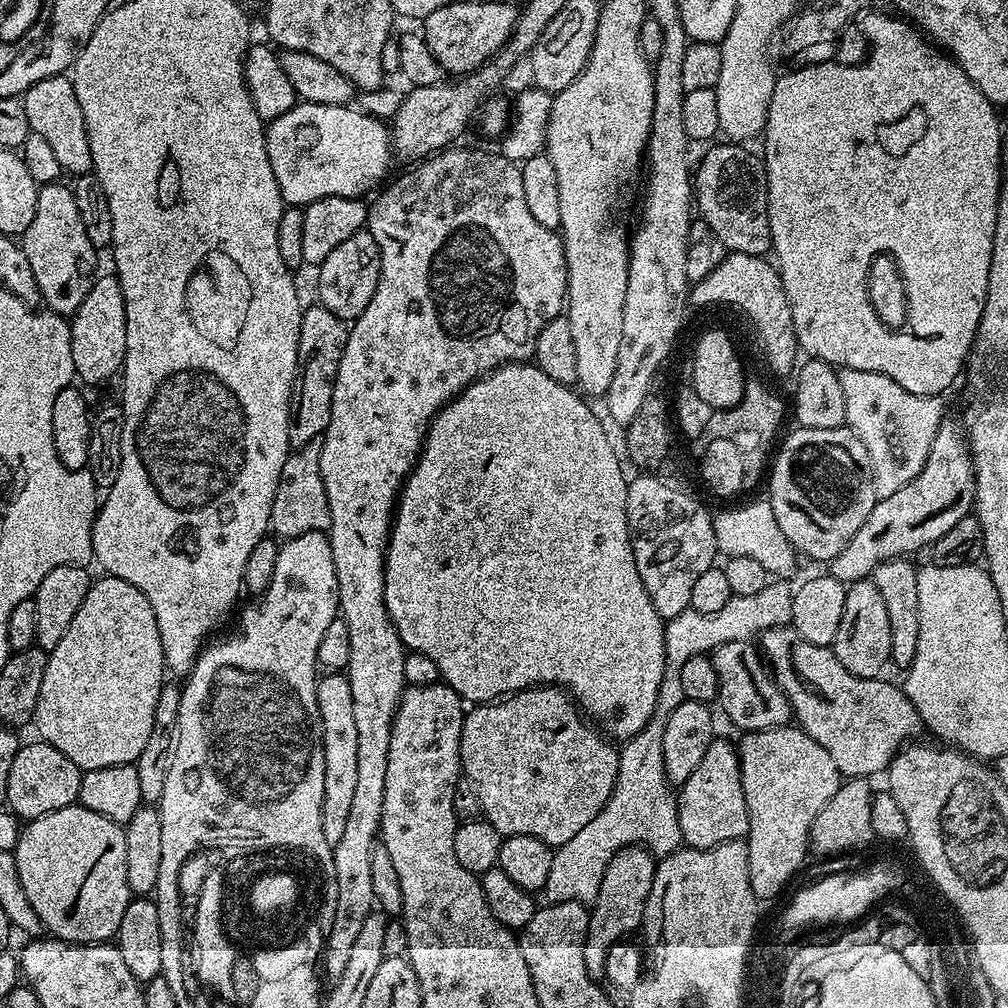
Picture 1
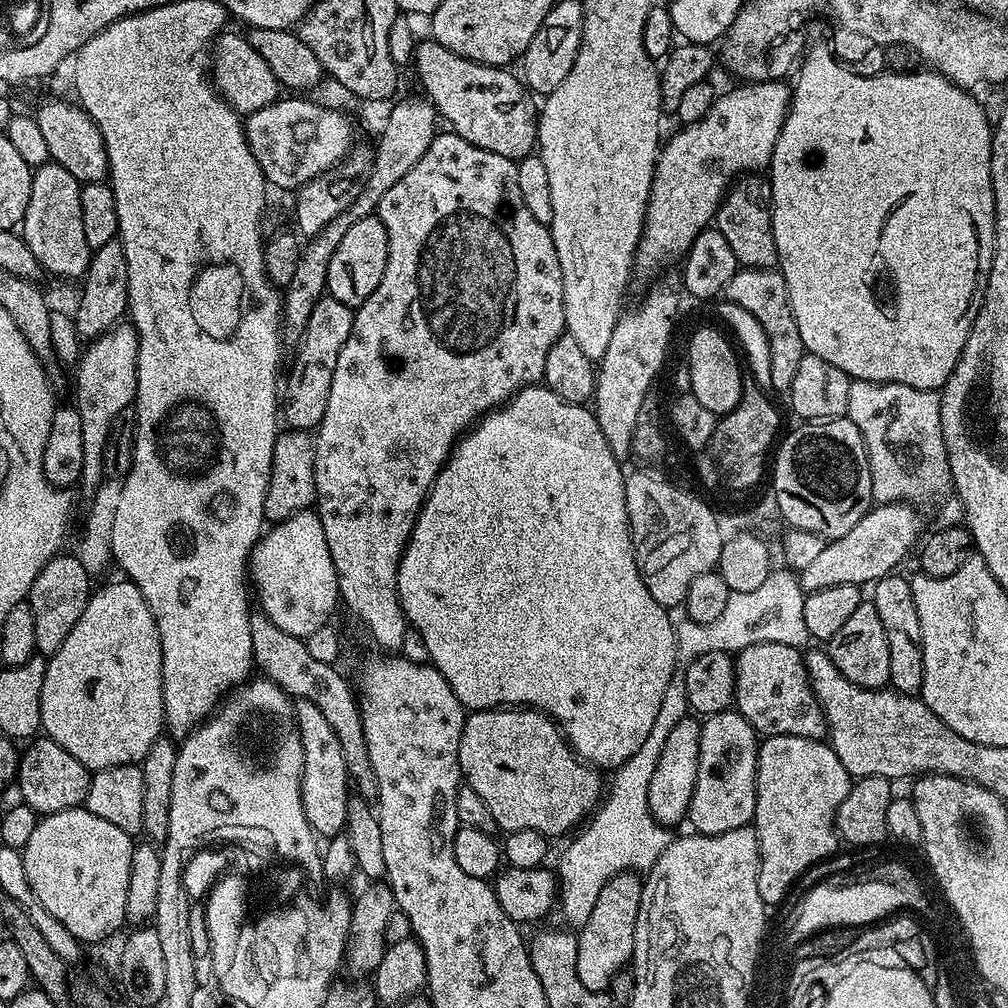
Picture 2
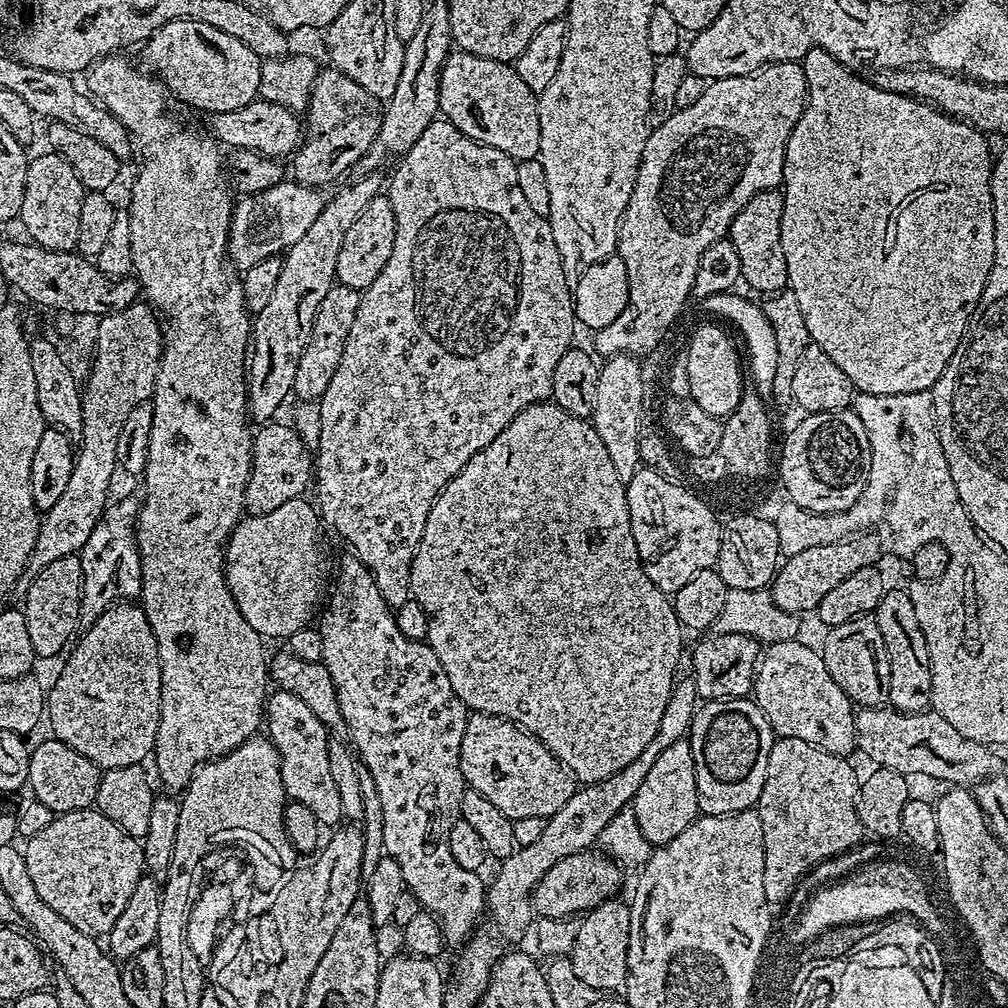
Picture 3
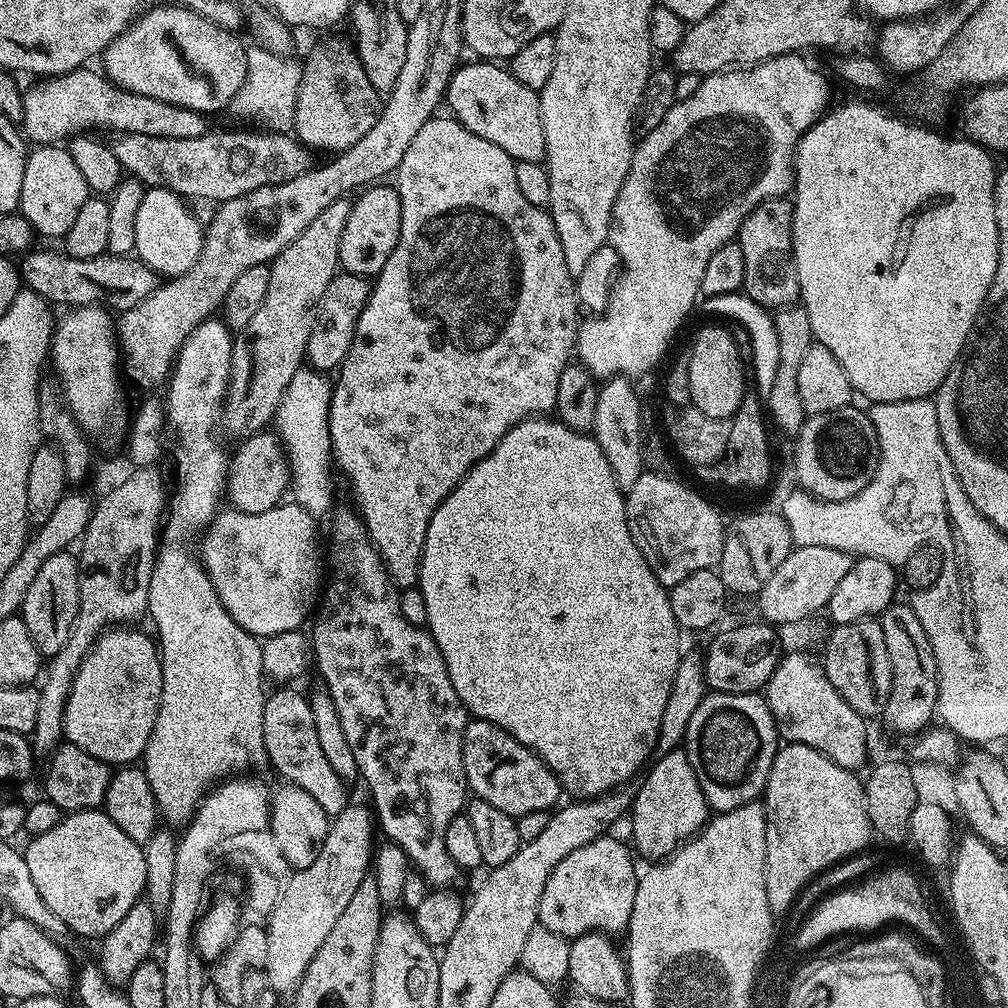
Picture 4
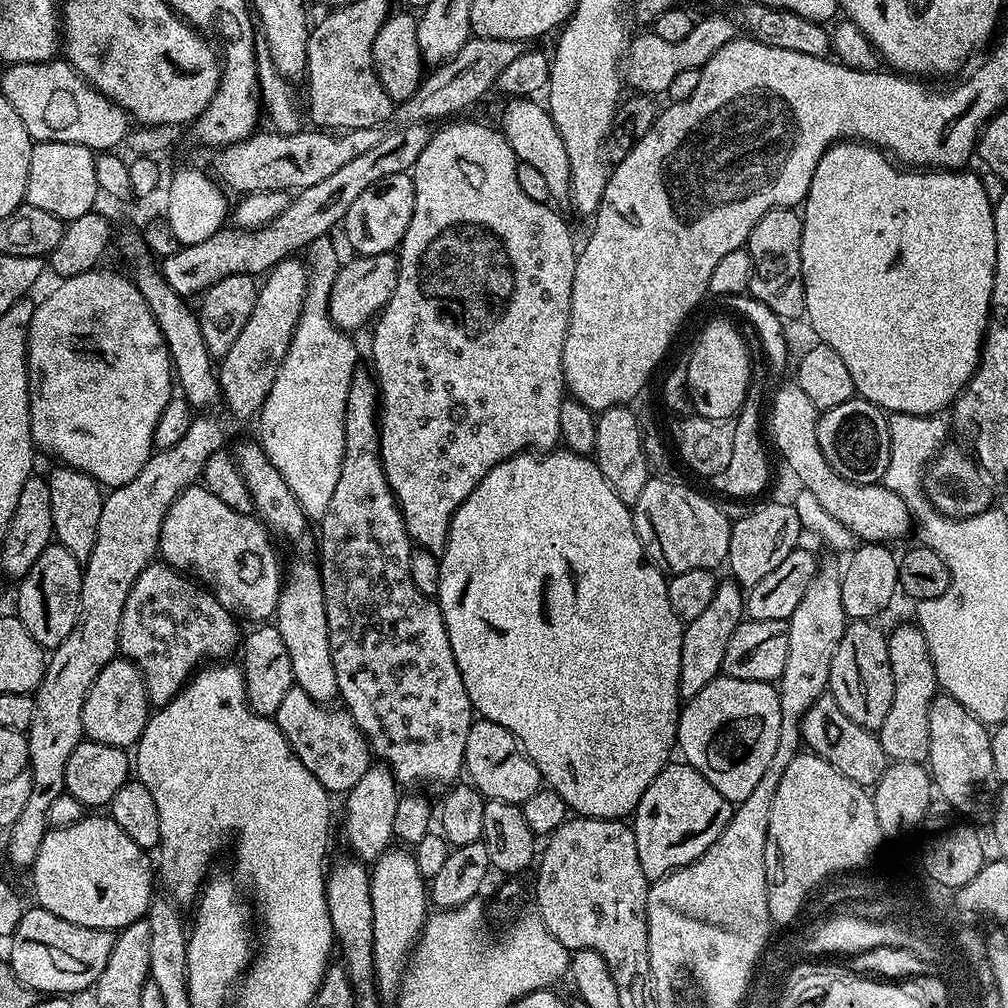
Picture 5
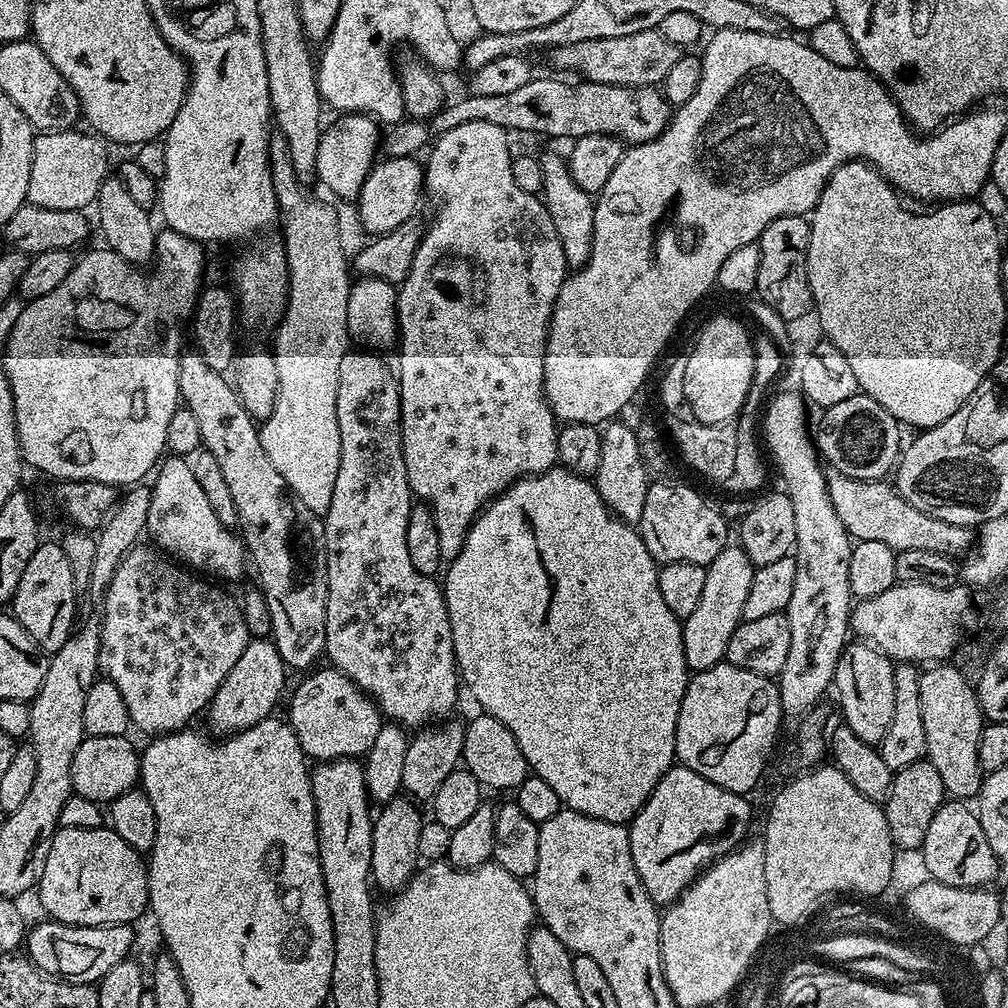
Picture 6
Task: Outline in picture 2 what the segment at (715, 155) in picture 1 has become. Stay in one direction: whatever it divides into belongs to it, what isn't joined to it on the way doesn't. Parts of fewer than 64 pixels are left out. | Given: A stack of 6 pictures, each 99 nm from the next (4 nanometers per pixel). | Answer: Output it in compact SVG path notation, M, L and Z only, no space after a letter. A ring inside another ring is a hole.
M745 174L724 193L714 226L734 250L737 265L745 268L776 268L776 247L772 229L772 181L764 174Z

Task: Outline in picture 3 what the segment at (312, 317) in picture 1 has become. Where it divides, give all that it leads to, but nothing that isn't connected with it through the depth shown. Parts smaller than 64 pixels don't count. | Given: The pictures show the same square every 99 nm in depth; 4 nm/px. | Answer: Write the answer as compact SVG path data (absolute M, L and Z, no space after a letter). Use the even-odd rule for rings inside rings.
M339 282L333 284L330 290L326 290L326 298L322 298L322 306L318 306L312 333L298 362L298 374L294 374L292 391L297 401L319 401L326 386L330 386L330 378L334 378L334 370L338 370L338 361L342 359L342 350L346 350L346 338L350 338L350 329L354 326L354 318L358 314L361 295L361 289Z

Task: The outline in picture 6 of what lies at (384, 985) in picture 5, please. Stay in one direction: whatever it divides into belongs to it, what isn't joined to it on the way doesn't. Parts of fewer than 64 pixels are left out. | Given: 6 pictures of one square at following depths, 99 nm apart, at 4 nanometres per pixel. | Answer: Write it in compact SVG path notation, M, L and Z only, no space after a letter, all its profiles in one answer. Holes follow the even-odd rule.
M401 794L395 796L375 813L372 822L372 874L371 883L387 894L395 894L408 883L412 873L417 871L418 834L422 834L424 820L417 801Z

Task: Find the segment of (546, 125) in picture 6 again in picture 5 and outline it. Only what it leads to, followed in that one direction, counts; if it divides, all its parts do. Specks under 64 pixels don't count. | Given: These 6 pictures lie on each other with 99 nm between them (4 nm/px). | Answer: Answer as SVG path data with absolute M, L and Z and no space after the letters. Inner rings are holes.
M428 122L401 124L393 127L382 138L382 142L371 147L370 150L366 150L366 154L358 154L354 158L350 158L350 162L346 162L346 166L342 166L342 170L334 170L334 174L330 174L330 178L322 178L322 182L314 182L314 186L299 189L289 199L287 206L269 224L263 224L261 228L251 230L235 226L220 228L214 234L210 234L210 238L202 238L202 242L185 244L169 252L167 256L163 257L160 272L170 287L185 298L199 297L210 286L214 286L214 282L222 282L222 278L230 278L230 274L246 274L250 277L255 277L256 272L266 274L278 262L295 257L299 253L296 252L299 248L300 251L307 249L308 245L317 240L319 236L331 233L331 228L335 224L337 227L343 221L346 210L350 210L350 206L354 206L358 194L362 194L362 190L366 190L366 186L374 186L374 182L378 182L378 178L386 178L390 174L411 173L412 167L418 162L418 154L422 154L426 142L430 142L433 131L433 125Z

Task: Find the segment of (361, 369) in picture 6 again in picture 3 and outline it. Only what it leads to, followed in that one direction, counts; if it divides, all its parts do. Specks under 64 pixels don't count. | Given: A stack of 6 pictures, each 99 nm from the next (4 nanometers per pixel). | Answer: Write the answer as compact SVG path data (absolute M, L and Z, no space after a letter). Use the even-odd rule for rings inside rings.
M348 554L348 557L340 564L336 572L336 581L332 584L332 593L328 596L328 605L320 616L318 627L322 634L322 662L326 670L330 670L330 678L334 678L334 690L338 690L338 704L342 706L342 716L346 718L348 727L347 739L354 749L361 765L370 770L370 778L374 778L374 786L378 786L378 798L382 798L382 838L384 839L384 851L387 855L398 862L402 869L405 889L417 900L419 907L433 916L440 924L444 932L445 945L460 946L473 935L476 923L480 916L486 912L486 880L480 872L462 870L458 862L454 862L454 854L450 854L450 826L460 819L460 803L465 790L464 775L460 769L460 747L462 746L462 730L466 730L466 722L470 715L470 709L461 702L458 694L454 694L454 686L450 686L450 678L446 678L446 670L442 670L442 662L438 662L438 654L425 641L408 640L398 628L396 613L382 598L370 570L355 555Z

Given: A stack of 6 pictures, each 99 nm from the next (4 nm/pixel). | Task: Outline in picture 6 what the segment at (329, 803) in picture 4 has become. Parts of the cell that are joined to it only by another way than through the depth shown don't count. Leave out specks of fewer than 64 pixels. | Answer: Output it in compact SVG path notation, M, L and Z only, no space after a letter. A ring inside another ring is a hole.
M325 666L321 672L313 671L292 692L292 701L288 704L286 719L291 724L305 756L316 762L326 760L347 760L363 757L374 746L374 738L378 738L378 730L382 723L382 713L375 700L367 696L346 674L337 668Z

